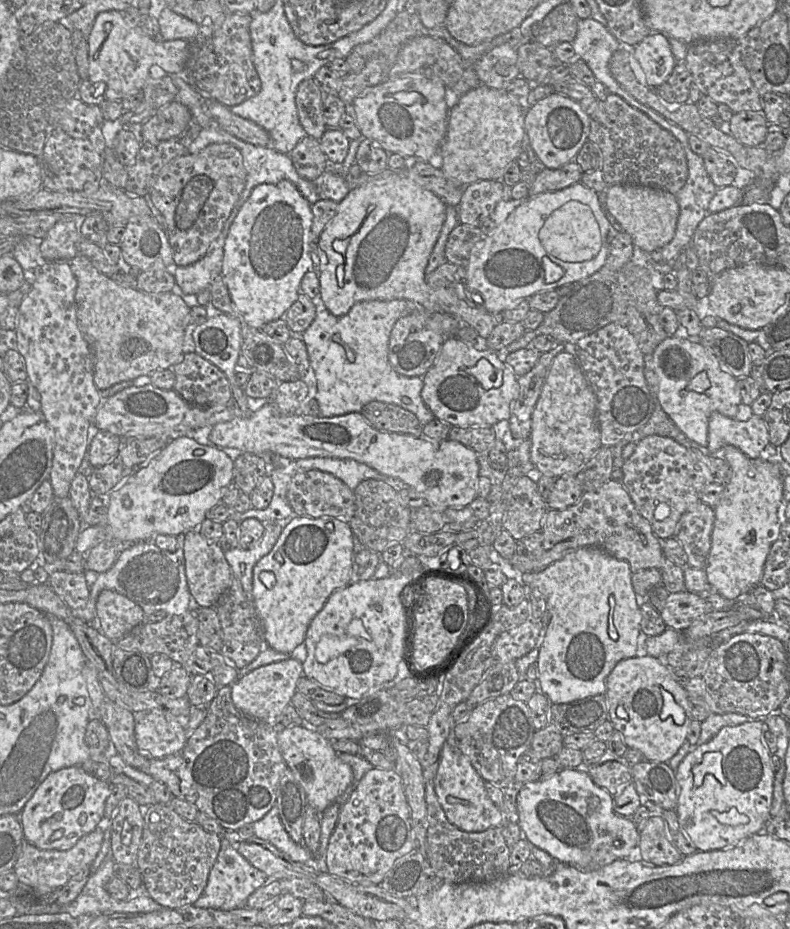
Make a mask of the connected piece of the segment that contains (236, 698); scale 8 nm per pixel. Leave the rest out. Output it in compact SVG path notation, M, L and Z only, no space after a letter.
M293 658L261 666L238 678L231 685L232 702L243 715L272 728L280 728L282 713L286 706L291 704L291 699L297 691L297 682L302 674L302 663Z

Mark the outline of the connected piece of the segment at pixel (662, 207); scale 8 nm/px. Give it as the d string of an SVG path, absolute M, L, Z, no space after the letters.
M611 185L606 189L606 211L622 226L633 245L654 252L667 245L674 237L679 205L674 194L646 186Z

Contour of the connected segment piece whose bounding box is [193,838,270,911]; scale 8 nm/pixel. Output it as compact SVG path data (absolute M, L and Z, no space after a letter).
M222 838L222 847L210 871L207 885L202 895L193 905L199 908L213 908L224 911L243 908L246 905L248 897L269 880L263 871L249 863Z

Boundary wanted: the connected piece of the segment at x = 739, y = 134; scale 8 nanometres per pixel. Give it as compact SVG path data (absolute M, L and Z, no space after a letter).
M741 111L729 121L729 133L746 146L761 146L767 136L769 123L764 112Z

